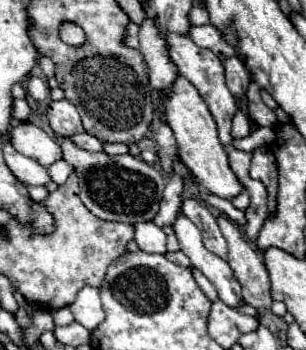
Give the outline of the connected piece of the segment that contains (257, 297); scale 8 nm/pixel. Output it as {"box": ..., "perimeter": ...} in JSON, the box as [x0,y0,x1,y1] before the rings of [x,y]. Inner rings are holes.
{"box":[218,216,274,310],"perimeter":[[[226,216],[218,218],[218,226],[228,242],[228,264],[234,270],[236,280],[242,284],[244,302],[258,310],[270,310],[274,300],[270,296],[270,278],[262,254],[250,246],[240,228]]]}

